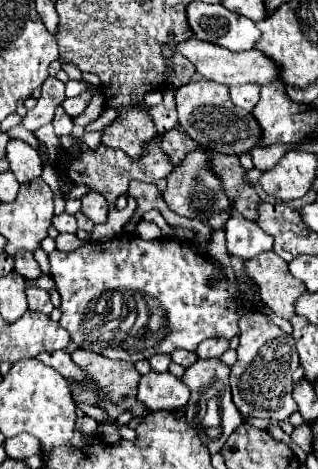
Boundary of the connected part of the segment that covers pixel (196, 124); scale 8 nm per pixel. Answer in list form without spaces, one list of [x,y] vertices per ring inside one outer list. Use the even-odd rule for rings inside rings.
[[[200,80],[188,82],[176,88],[176,106],[178,106],[178,124],[180,128],[200,146],[208,150],[218,150],[220,154],[242,156],[250,152],[262,140],[262,128],[252,112],[232,106],[228,86]]]

